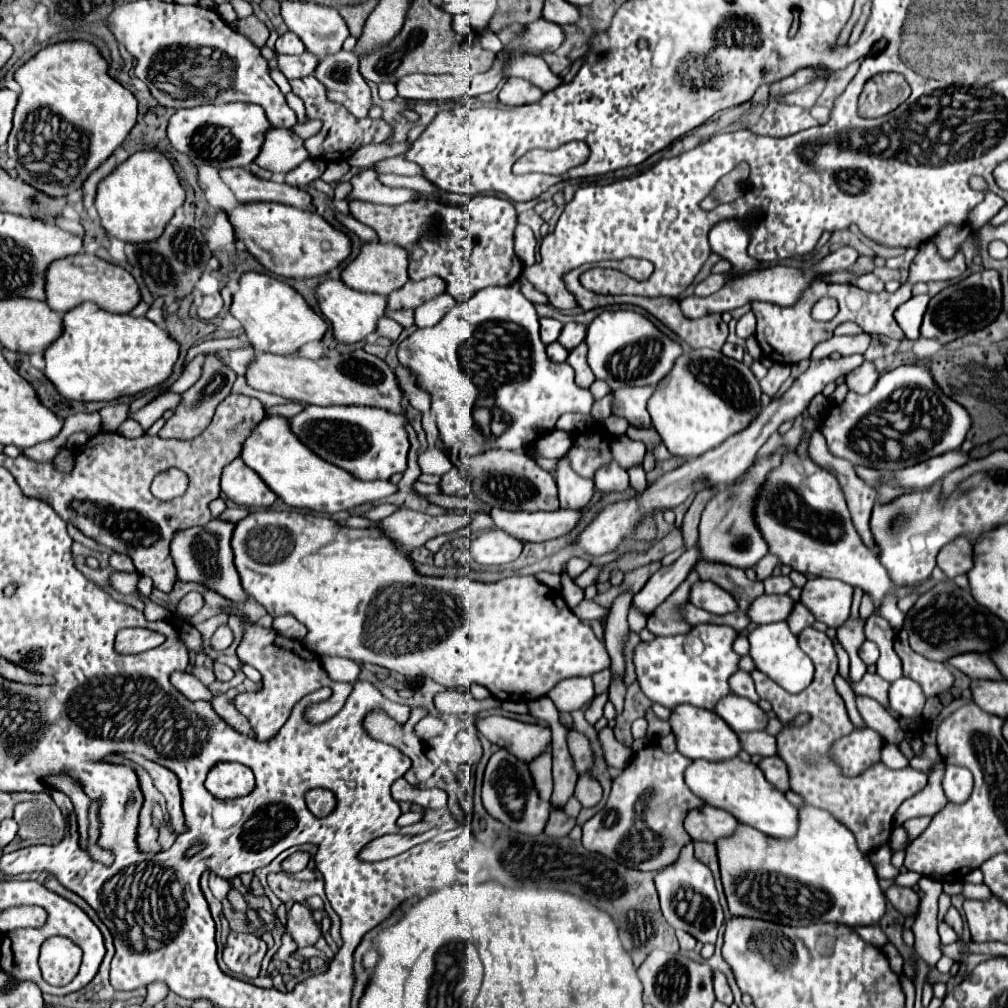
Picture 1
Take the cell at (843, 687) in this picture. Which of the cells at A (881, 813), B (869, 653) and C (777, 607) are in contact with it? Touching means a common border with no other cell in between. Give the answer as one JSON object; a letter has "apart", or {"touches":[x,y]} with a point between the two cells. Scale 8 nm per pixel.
{"A":{"touches":[843,701]},"B":"apart","C":"apart"}

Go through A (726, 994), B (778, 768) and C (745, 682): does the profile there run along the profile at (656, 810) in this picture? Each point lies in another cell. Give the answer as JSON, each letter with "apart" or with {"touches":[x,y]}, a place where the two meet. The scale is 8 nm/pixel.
{"A":"apart","B":"apart","C":"apart"}

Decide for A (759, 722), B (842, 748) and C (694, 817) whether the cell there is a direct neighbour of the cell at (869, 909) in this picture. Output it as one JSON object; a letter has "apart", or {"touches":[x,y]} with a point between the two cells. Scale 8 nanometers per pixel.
{"A":"apart","B":"apart","C":{"touches":[727,835]}}

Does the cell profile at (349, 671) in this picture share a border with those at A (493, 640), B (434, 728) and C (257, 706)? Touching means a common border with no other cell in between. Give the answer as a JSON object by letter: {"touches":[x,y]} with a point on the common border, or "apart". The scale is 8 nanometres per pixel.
{"A":{"touches":[343,657]},"B":"apart","C":{"touches":[329,675]}}

